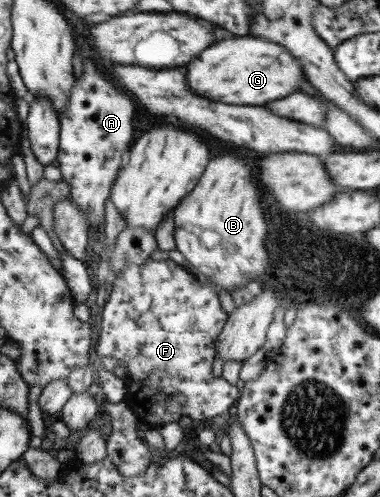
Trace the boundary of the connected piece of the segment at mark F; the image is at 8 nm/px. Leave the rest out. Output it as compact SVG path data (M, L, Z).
M149 259L145 264L128 264L122 274L119 274L113 281L113 286L109 288L107 302L102 307L102 322L101 331L98 334L98 342L95 346L96 354L99 360L105 356L112 356L117 360L117 364L124 364L127 369L125 385L128 390L123 401L129 405L137 418L154 428L169 424L169 422L179 422L183 416L188 416L193 420L205 420L213 418L213 416L227 415L227 410L238 402L242 392L233 384L229 384L225 378L213 376L213 362L215 362L216 343L219 341L219 336L223 333L225 325L229 320L227 312L221 308L221 300L217 293L206 284L202 284L195 275L191 274L188 269L176 264L170 259L164 261L155 261Z

